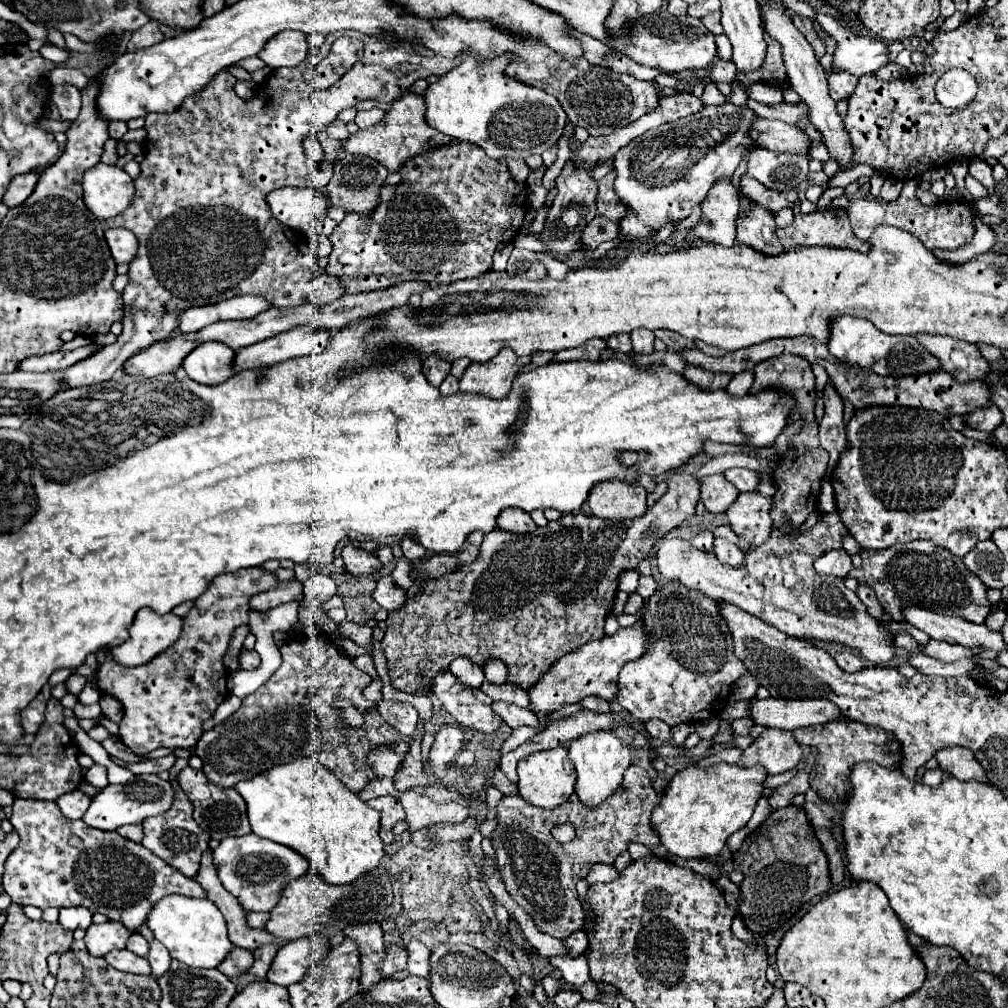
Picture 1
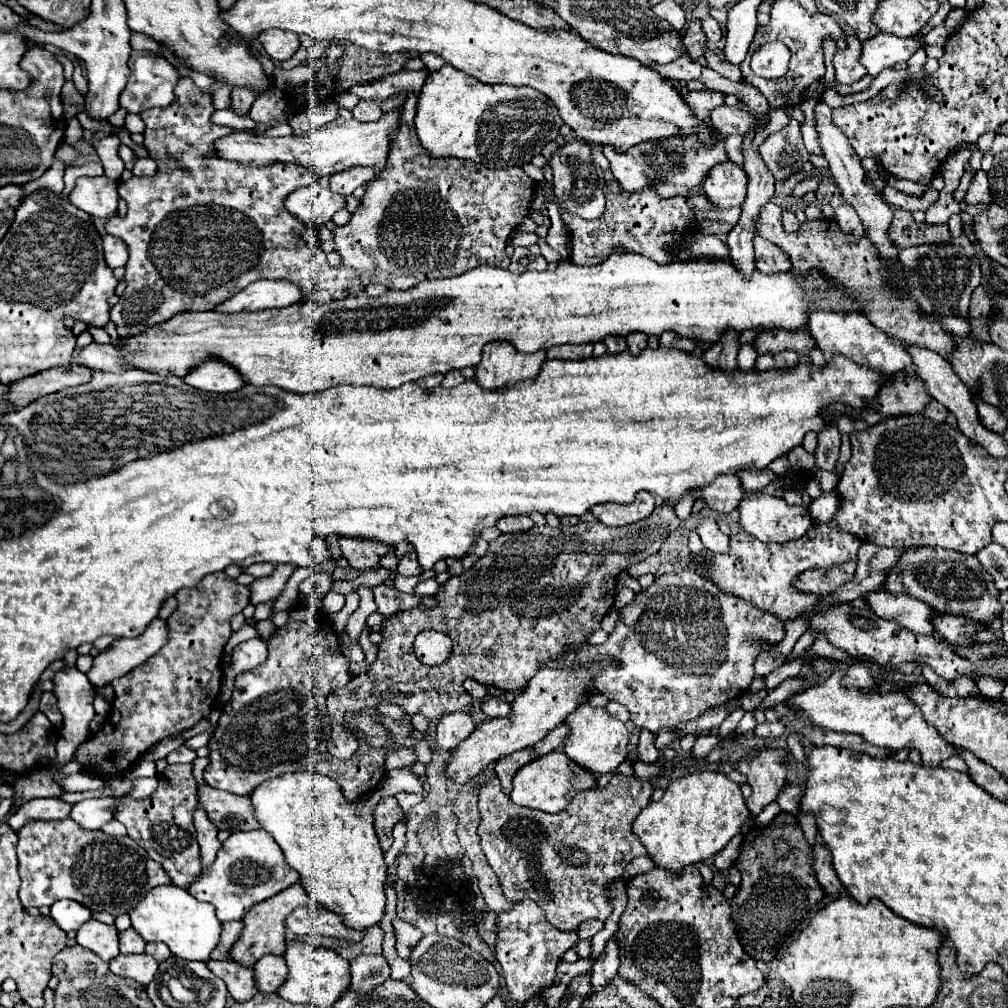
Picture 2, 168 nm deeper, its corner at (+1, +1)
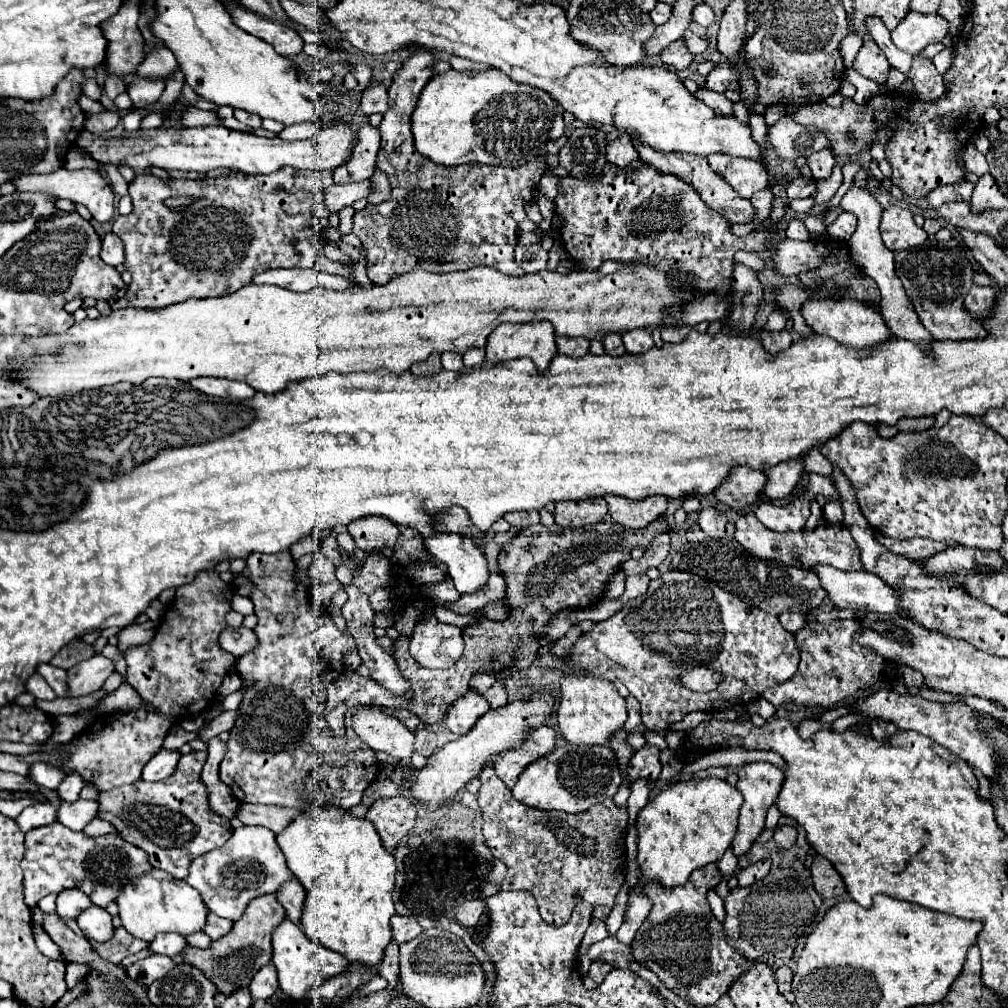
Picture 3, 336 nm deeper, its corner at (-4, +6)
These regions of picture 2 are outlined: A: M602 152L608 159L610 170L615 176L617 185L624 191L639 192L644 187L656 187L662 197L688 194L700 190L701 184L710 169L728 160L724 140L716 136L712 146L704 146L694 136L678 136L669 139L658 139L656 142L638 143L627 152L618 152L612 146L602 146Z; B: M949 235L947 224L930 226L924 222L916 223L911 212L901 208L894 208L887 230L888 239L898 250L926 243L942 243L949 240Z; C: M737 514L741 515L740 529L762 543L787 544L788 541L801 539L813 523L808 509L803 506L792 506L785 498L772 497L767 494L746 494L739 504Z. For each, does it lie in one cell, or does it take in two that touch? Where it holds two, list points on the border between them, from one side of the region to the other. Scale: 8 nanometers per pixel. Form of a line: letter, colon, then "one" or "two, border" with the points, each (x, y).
A: one
B: one
C: one

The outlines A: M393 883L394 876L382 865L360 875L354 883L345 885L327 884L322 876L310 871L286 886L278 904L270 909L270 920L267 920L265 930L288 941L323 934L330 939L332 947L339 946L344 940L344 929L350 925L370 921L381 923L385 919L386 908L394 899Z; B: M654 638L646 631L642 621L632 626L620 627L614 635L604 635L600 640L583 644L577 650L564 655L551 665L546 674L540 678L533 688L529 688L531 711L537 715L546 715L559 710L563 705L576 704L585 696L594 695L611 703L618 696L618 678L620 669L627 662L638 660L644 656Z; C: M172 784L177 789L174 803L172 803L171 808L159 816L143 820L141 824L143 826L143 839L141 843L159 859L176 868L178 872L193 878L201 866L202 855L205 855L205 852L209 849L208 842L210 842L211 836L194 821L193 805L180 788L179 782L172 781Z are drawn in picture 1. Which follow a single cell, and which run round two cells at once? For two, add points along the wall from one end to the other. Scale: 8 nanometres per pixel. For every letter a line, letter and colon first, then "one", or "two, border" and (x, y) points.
A: one
B: one
C: one

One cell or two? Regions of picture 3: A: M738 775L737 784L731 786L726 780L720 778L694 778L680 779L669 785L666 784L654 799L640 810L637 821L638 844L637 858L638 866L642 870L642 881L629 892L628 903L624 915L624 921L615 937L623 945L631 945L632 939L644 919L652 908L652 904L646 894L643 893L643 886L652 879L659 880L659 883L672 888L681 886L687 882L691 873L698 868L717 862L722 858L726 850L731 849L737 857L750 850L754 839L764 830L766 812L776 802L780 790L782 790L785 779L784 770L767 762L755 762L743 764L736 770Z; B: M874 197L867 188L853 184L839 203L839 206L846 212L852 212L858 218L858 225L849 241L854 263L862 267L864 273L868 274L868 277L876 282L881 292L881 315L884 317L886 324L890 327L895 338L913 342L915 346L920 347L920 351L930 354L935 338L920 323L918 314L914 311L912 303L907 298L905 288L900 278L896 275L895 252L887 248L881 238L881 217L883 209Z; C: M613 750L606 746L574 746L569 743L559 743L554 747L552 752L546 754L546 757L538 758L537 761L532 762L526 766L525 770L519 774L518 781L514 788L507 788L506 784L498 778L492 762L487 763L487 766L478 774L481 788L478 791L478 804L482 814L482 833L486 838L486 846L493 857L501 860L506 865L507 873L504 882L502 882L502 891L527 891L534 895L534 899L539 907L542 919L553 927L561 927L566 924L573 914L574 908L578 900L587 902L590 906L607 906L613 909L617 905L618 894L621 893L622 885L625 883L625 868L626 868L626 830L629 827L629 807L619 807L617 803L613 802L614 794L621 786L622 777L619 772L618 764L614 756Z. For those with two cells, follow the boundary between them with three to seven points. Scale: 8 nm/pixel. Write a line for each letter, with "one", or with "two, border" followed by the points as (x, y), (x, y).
A: two, border (734, 787), (741, 794), (743, 801), (738, 810), (737, 830), (732, 838), (731, 848)
B: one
C: two, border (511, 789), (518, 800), (530, 806), (568, 813), (577, 813), (604, 799), (612, 799)

